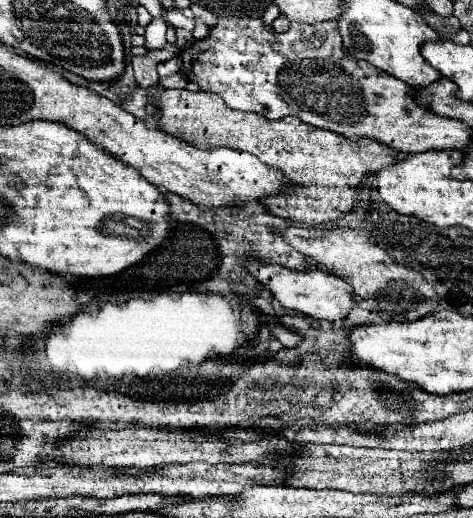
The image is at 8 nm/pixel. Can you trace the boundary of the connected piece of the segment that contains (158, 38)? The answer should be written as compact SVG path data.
M153 19L153 21L145 27L145 39L151 39L151 49L161 49L161 47L165 47L165 43L167 43L165 31L167 31L167 23L165 23L163 19Z

